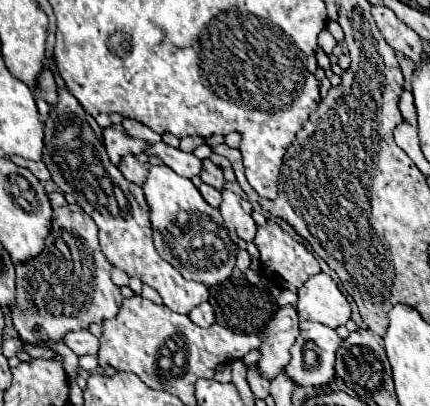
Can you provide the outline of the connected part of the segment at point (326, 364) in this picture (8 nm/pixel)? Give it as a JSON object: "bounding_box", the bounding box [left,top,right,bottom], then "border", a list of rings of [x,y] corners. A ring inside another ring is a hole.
{"bounding_box":[287,322,341,386],"border":[[[301,322],[299,336],[291,348],[287,376],[303,386],[327,384],[335,370],[335,352],[341,344],[337,332],[321,322]]]}

